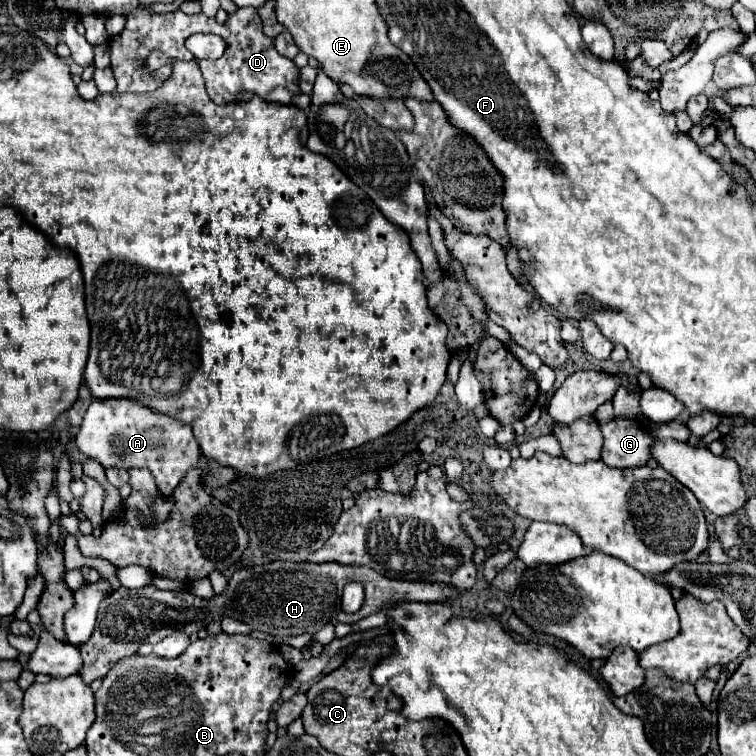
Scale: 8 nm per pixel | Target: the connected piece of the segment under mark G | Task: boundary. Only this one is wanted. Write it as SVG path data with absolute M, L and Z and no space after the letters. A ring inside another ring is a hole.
M616 417L602 425L602 433L602 461L608 467L642 467L652 457L650 445L654 437L638 421Z

